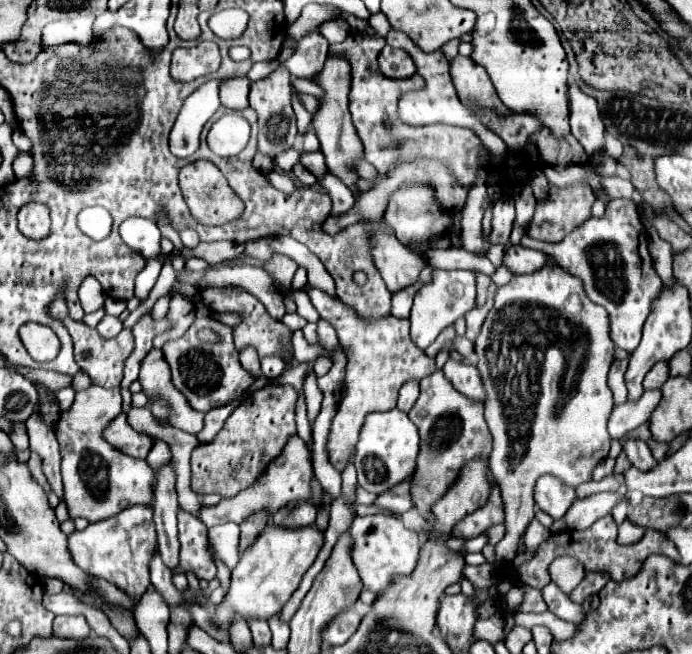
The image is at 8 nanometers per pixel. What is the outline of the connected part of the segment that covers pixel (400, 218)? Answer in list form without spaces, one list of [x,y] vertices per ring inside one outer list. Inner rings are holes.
[[[403,185],[399,191],[389,199],[387,211],[385,211],[385,221],[395,229],[397,239],[407,245],[411,241],[425,243],[431,235],[435,233],[445,233],[447,231],[447,221],[445,221],[445,211],[443,207],[435,201],[433,189],[429,185]]]

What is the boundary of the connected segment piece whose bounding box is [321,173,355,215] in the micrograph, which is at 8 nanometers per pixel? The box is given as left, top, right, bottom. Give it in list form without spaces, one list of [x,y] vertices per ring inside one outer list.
[[[327,173],[321,179],[321,187],[329,193],[329,197],[333,201],[333,209],[331,209],[333,213],[331,215],[341,215],[353,207],[355,197],[353,197],[351,189],[347,185],[343,185],[339,179],[335,179],[331,173]]]

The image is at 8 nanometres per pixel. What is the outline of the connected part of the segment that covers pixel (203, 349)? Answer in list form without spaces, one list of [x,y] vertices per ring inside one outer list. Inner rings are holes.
[[[199,317],[195,319],[195,323],[189,327],[189,331],[177,339],[177,341],[169,341],[163,345],[163,357],[167,359],[169,367],[171,367],[171,375],[173,375],[173,383],[175,387],[187,397],[189,405],[195,411],[207,413],[215,407],[227,405],[235,399],[239,399],[247,387],[253,383],[253,375],[247,373],[241,363],[239,363],[239,353],[233,347],[233,335],[231,335],[231,327],[219,323],[213,317]],[[203,327],[211,327],[213,331],[217,331],[221,335],[219,343],[203,343],[197,337],[197,331]]]

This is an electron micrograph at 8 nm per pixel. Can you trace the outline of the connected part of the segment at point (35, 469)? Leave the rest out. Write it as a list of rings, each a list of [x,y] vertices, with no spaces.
[[[31,453],[31,457],[29,457],[29,461],[27,461],[27,465],[29,465],[29,469],[31,469],[31,475],[35,477],[35,481],[43,488],[44,491],[51,491],[51,487],[45,477],[43,475],[43,471],[41,471],[41,459],[39,459],[39,455],[35,455],[35,453]]]

